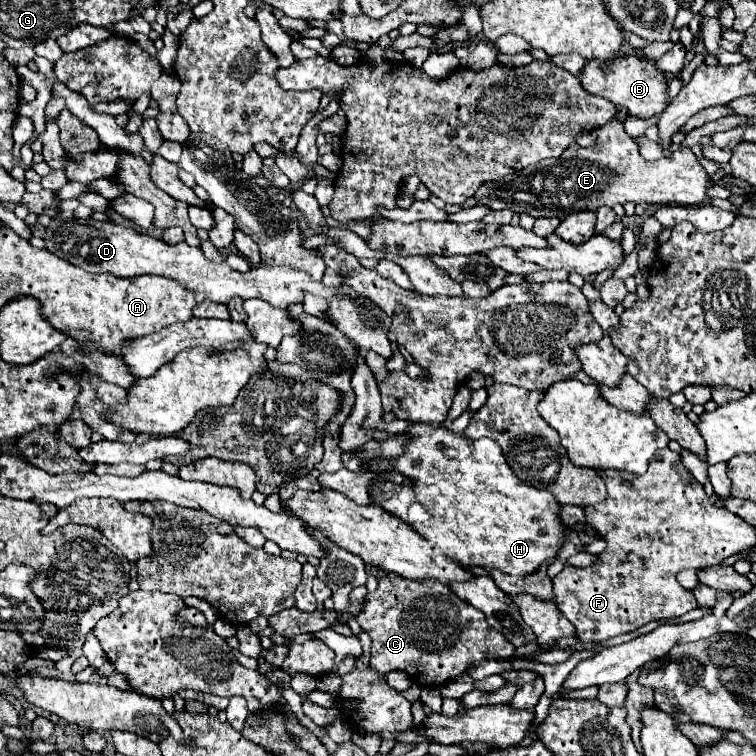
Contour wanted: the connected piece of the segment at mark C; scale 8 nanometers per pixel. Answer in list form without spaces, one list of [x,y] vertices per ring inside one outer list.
[[[388,573],[380,579],[378,589],[374,593],[368,593],[364,601],[364,611],[356,617],[360,627],[368,631],[372,637],[372,657],[370,665],[380,671],[382,675],[400,669],[410,675],[410,679],[422,687],[438,687],[446,683],[448,679],[454,679],[458,675],[464,675],[466,669],[480,659],[486,657],[488,649],[499,649],[495,654],[496,659],[509,659],[515,653],[515,647],[504,639],[502,633],[488,627],[484,613],[476,611],[470,603],[464,603],[448,585],[426,579],[426,581],[408,581],[400,575]]]

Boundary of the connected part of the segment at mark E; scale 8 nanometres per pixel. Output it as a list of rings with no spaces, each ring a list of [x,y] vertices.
[[[618,119],[608,121],[604,127],[598,127],[598,141],[594,147],[580,147],[572,143],[558,159],[540,161],[532,167],[520,171],[520,175],[508,175],[508,179],[500,179],[498,183],[486,183],[478,189],[476,197],[470,197],[462,207],[472,205],[488,205],[492,209],[510,209],[512,213],[530,213],[534,217],[552,217],[572,215],[574,211],[596,211],[600,205],[624,205],[626,201],[648,203],[648,205],[700,205],[706,203],[708,187],[712,187],[712,177],[700,165],[692,149],[678,149],[670,157],[662,157],[656,161],[648,161],[640,155],[638,143],[624,131],[624,125]]]

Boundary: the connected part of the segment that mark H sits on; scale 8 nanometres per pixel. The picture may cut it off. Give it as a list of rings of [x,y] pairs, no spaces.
[[[412,423],[406,433],[410,435],[410,445],[404,453],[394,461],[374,459],[370,463],[370,471],[400,471],[410,477],[414,487],[390,481],[372,485],[372,497],[378,505],[412,525],[432,543],[432,547],[440,549],[450,561],[460,565],[500,569],[518,579],[526,579],[542,565],[548,565],[550,559],[558,557],[564,547],[564,537],[568,537],[568,527],[560,519],[560,505],[556,503],[556,497],[548,495],[548,491],[522,483],[508,467],[496,441],[486,437],[470,441],[446,427],[434,427],[428,423]]]

